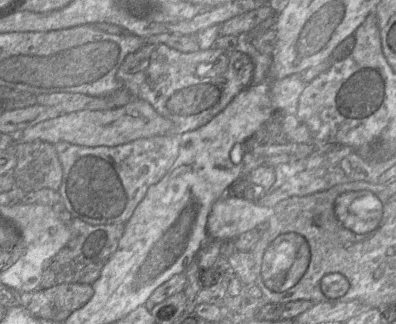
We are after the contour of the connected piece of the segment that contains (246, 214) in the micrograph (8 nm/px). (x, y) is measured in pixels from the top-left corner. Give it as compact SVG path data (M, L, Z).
M224 195L217 199L207 220L210 239L235 239L260 223L268 222L272 207L258 205L244 197Z

